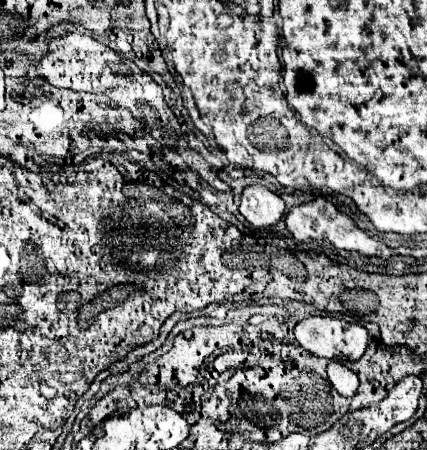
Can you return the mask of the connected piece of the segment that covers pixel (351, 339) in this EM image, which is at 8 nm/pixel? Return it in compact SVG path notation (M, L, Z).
M310 316L296 324L294 336L302 348L318 358L356 362L368 346L368 330L330 316Z

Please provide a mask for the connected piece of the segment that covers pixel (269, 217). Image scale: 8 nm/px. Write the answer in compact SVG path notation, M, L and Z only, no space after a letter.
M248 186L242 192L240 214L252 228L268 228L284 216L284 200L264 186Z

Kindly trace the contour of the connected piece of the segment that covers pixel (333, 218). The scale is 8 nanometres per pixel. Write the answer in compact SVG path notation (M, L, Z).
M316 198L312 202L294 206L286 214L286 228L292 232L292 236L296 240L328 240L330 244L334 244L340 250L358 252L362 256L380 256L378 242L368 236L366 232L362 232L352 220L346 220L346 216L342 212L338 212L336 206L324 198Z

